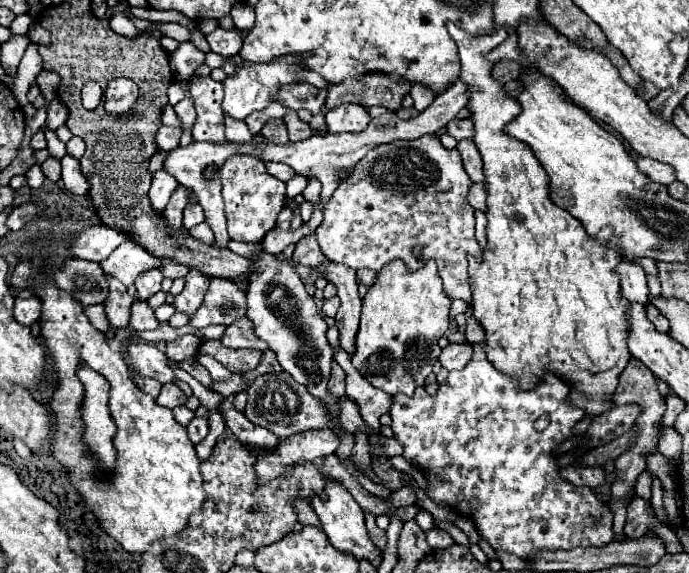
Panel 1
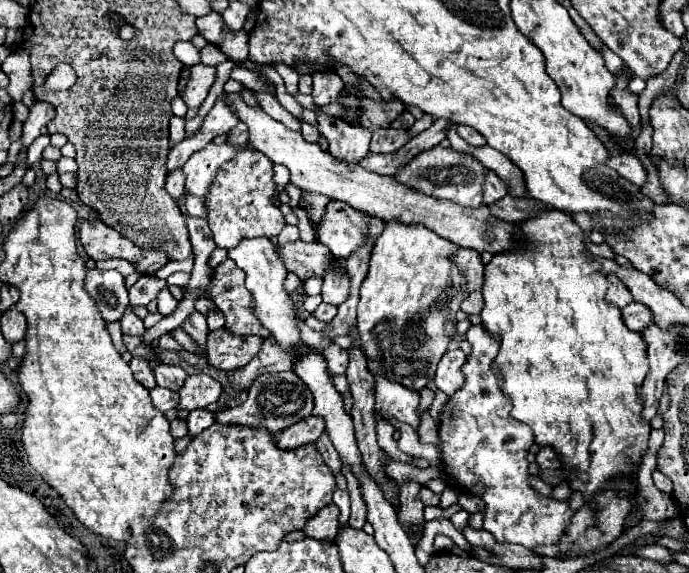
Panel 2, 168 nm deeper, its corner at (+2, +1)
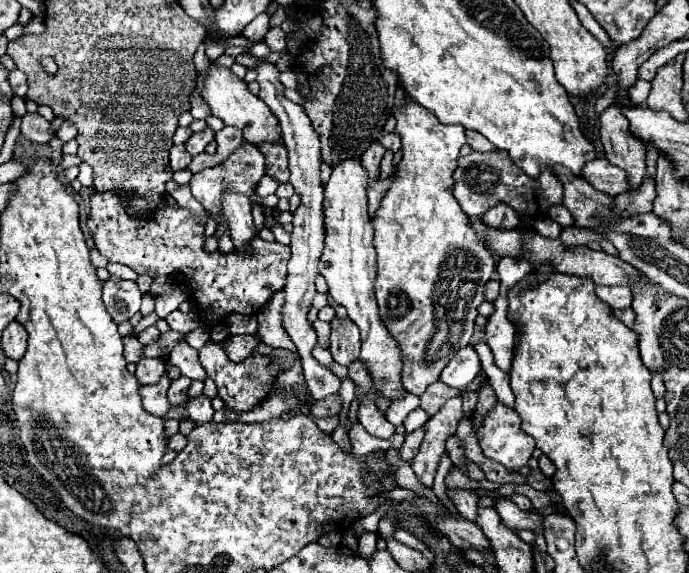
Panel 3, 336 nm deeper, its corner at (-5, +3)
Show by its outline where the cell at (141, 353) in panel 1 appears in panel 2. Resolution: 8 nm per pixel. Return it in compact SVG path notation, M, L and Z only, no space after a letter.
M158 364L152 368L158 386L170 388L170 390L180 390L188 374L180 366L168 366L168 364Z

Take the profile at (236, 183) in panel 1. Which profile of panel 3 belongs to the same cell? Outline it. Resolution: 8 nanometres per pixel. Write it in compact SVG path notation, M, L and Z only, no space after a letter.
M243 142L221 166L213 166L213 168L205 168L205 170L197 172L191 178L189 186L191 186L191 192L193 192L195 200L201 202L203 208L211 216L217 218L217 222L221 222L225 218L223 212L221 212L221 192L223 192L223 188L231 188L231 190L237 190L241 194L251 196L251 194L255 194L255 188L257 188L257 184L263 176L265 176L265 158L263 158L263 154L259 152L259 148L255 144Z

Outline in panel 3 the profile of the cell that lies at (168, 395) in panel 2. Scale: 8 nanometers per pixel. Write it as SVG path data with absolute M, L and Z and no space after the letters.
M167 372L163 374L163 378L157 384L151 386L143 386L139 388L139 394L143 398L143 408L147 412L151 412L153 416L165 416L169 410L169 402L167 402L167 388L169 388L169 378Z

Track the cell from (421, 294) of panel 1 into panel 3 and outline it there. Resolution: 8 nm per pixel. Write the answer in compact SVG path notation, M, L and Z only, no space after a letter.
M405 94L405 104L393 110L397 120L395 134L401 138L401 162L395 178L379 202L373 224L373 246L377 250L375 296L383 324L399 342L403 354L403 388L421 396L429 384L439 380L439 372L451 356L469 344L475 328L477 308L485 302L485 284L493 278L495 258L485 244L485 236L471 228L469 216L459 208L453 196L453 172L457 168L459 150L463 148L465 128L443 126L431 112L421 108Z

